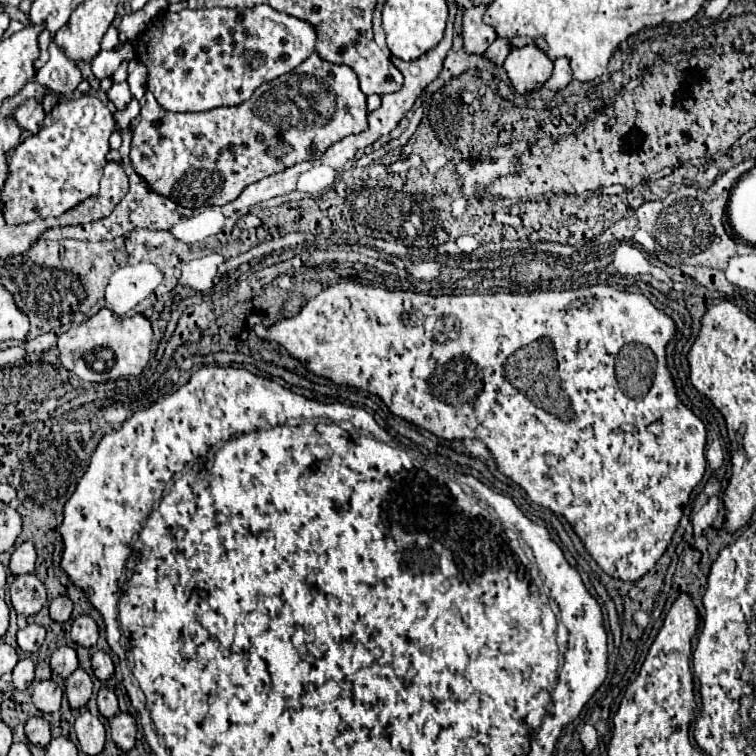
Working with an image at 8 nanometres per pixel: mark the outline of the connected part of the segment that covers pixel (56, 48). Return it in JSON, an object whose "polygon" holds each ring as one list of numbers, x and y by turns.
{"polygon":[[51,40,49,54,49,62,37,70,33,82,43,84,57,94,71,94,81,82,79,66,65,56,63,48,55,40]]}

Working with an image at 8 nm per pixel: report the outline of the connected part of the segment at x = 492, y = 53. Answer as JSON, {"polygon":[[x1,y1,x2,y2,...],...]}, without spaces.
{"polygon":[[497,38,485,52,485,58,489,58,493,64,501,66,507,58,507,54,511,52,511,44,507,42,507,38]]}

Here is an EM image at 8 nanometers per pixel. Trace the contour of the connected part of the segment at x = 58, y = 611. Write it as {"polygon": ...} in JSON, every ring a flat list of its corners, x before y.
{"polygon":[[57,596,49,604,49,614,55,622,67,622,71,618,71,610,73,610,73,602,69,600,69,596]]}

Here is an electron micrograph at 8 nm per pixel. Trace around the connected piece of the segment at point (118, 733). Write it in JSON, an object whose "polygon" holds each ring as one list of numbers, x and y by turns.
{"polygon":[[129,712,115,714,115,718,111,718,111,722,109,722,109,730,111,730,113,742,121,750,131,750,135,746,137,724,135,724,135,716,131,716]]}

